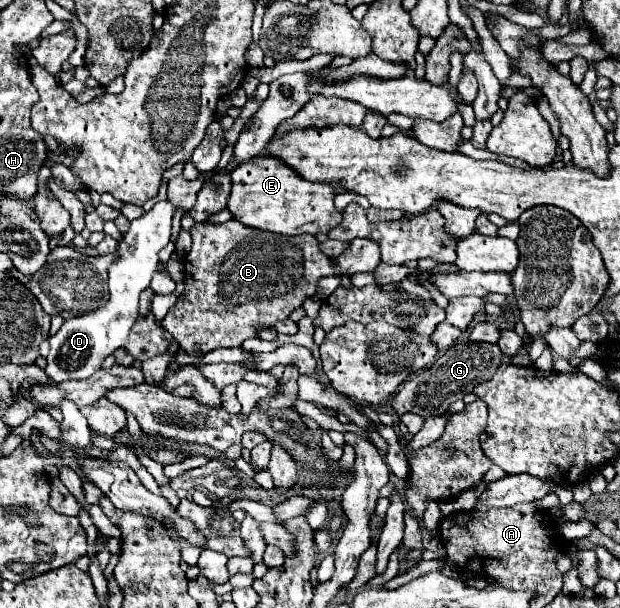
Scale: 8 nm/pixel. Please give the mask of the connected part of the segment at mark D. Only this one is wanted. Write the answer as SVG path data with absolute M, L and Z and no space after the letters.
M168 200L154 204L150 212L144 212L138 220L130 222L128 232L118 244L118 258L108 268L108 302L82 316L68 318L62 328L48 338L50 354L46 356L46 376L52 382L64 380L86 380L96 370L102 368L106 356L112 356L118 348L126 344L130 328L138 318L138 298L140 292L150 286L150 280L158 266L158 252L170 242L170 224L174 216L174 206Z

